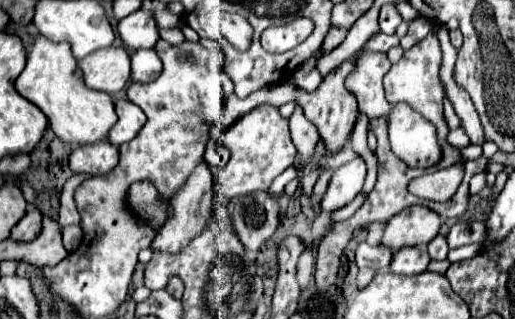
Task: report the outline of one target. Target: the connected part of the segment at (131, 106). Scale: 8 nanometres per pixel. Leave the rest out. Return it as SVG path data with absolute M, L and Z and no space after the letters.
M129 99L127 101L115 101L115 109L119 115L119 121L113 125L107 139L119 147L121 143L131 141L139 133L139 129L145 125L145 113Z

